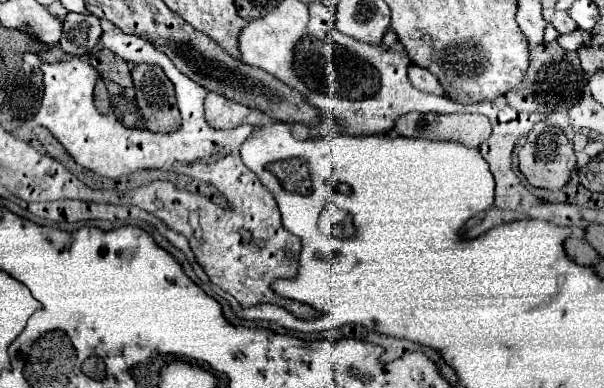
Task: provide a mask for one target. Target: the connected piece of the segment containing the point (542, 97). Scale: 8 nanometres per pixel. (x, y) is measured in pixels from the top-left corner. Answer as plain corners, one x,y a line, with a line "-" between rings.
556,41
552,43
540,43
530,49
530,67
524,75
524,81
520,87
514,87
506,93
506,101
510,107
518,111
558,111
558,109
570,109
582,95
586,83
584,69
580,67
578,53
564,51

